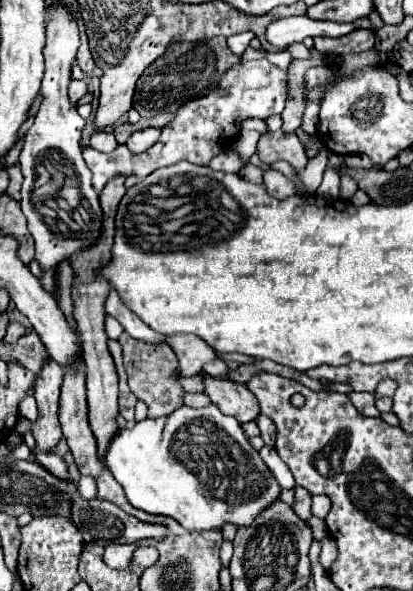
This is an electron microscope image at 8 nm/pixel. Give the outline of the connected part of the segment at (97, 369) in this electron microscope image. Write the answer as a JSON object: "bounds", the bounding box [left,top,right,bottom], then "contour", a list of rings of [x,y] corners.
{"bounds":[69,178,125,462],"contour":[[[113,178],[105,190],[99,194],[99,202],[103,206],[103,234],[99,238],[99,242],[91,248],[87,248],[85,252],[79,252],[69,264],[71,270],[75,274],[73,278],[73,290],[71,290],[71,298],[73,298],[73,318],[77,322],[77,332],[81,336],[83,342],[83,360],[85,360],[85,374],[87,374],[87,404],[89,404],[89,426],[95,434],[97,440],[97,456],[103,462],[107,448],[111,444],[111,440],[115,438],[115,434],[119,432],[117,426],[117,416],[119,416],[119,404],[117,404],[117,396],[119,396],[119,388],[117,388],[117,372],[113,366],[113,358],[107,350],[107,336],[105,336],[105,310],[103,310],[103,302],[109,294],[109,282],[101,276],[97,276],[97,270],[107,266],[111,262],[111,246],[113,246],[113,236],[115,236],[115,212],[117,206],[125,194],[125,186],[123,186],[125,178]]]}

